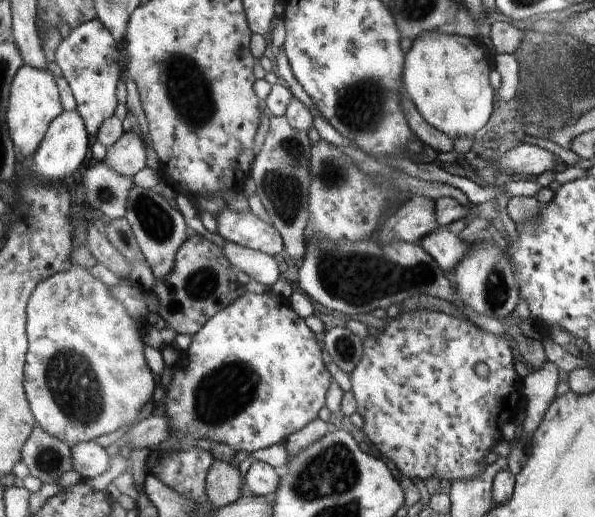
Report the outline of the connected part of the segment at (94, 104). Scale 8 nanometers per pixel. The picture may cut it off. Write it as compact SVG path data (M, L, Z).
M94 18L70 30L70 34L56 50L56 64L76 99L78 106L75 112L84 120L88 135L97 137L102 122L113 116L118 106L116 90L124 70L120 47L106 30L106 26L98 18Z

